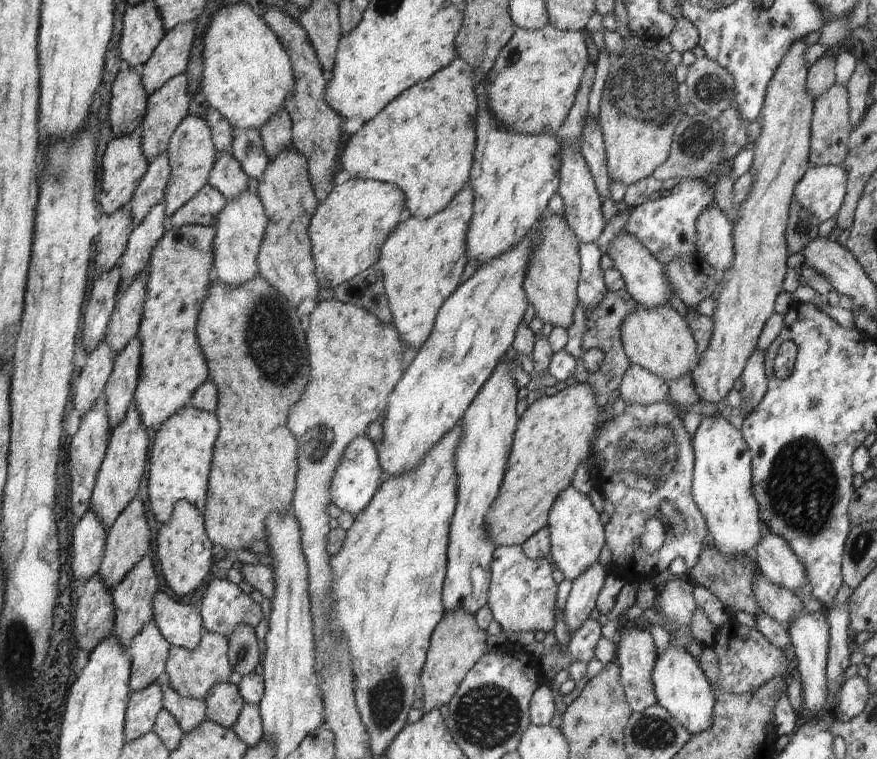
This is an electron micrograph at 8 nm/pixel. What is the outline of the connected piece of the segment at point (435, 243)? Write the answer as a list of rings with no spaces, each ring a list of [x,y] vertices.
[[[468,186],[462,187],[458,194],[448,203],[448,206],[438,214],[427,219],[410,217],[405,222],[398,223],[382,243],[376,266],[383,274],[383,287],[389,309],[393,316],[393,326],[399,332],[404,344],[418,350],[427,341],[433,329],[433,324],[442,303],[458,288],[460,277],[467,264],[466,229],[473,213],[474,195]]]

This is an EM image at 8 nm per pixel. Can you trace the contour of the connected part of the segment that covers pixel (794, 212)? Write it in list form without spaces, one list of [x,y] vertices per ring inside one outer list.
[[[798,201],[789,206],[789,217],[785,230],[788,255],[800,252],[813,238],[818,237],[820,220],[817,215],[802,208]]]

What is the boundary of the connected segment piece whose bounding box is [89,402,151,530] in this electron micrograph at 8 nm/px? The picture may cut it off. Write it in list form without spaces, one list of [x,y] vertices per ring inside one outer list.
[[[132,402],[124,420],[110,432],[107,451],[101,462],[91,496],[89,510],[101,521],[104,530],[108,530],[115,523],[118,515],[140,493],[140,482],[142,482],[142,476],[146,472],[150,446],[146,428]]]

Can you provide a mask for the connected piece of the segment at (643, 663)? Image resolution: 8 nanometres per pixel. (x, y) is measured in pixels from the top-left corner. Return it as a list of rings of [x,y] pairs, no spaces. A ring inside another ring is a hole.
[[[630,624],[620,628],[620,640],[618,640],[616,663],[621,668],[620,682],[624,687],[625,697],[629,707],[634,713],[642,712],[646,708],[657,704],[657,696],[654,692],[652,669],[654,668],[657,653],[654,639],[650,632],[637,629]]]

